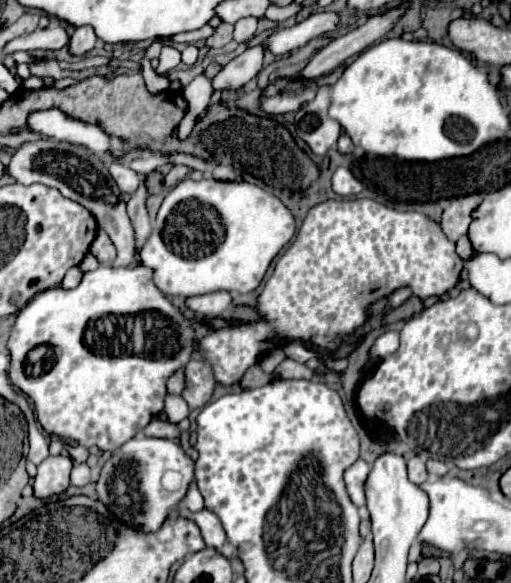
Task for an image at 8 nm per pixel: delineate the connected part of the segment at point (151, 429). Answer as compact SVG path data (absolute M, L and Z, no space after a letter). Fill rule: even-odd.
M153 418L145 428L143 428L145 436L155 436L155 438L177 438L179 430L175 424L171 422L163 422L159 418Z

